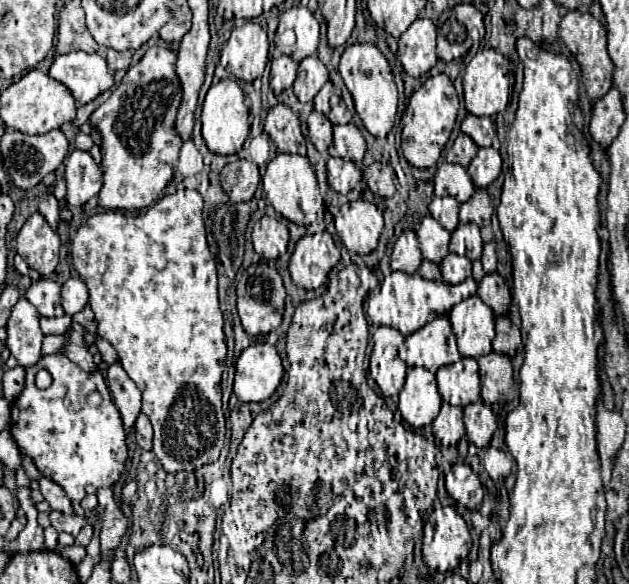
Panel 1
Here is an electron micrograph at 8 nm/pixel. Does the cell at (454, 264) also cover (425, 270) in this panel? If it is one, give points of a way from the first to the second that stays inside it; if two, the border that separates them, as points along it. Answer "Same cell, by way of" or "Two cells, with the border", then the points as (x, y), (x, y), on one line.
Two cells, with the border (439, 264), (441, 271), (441, 280)

